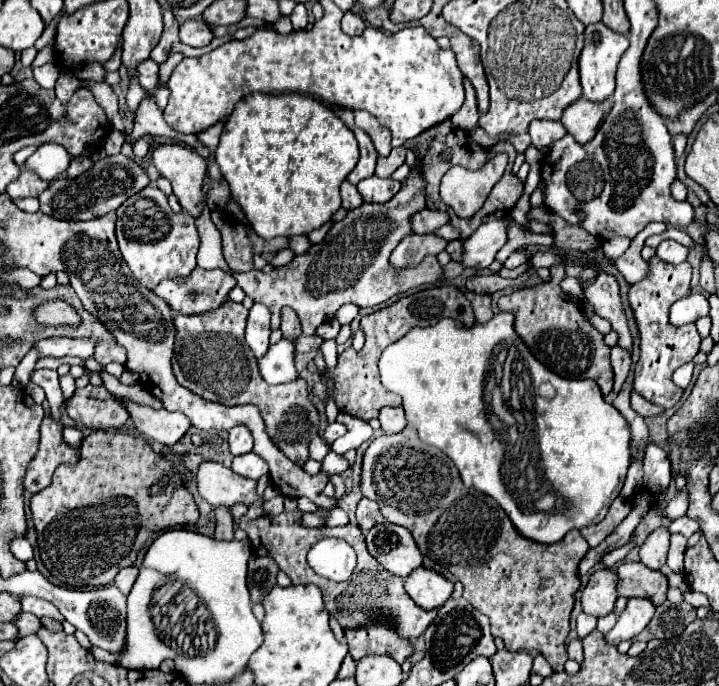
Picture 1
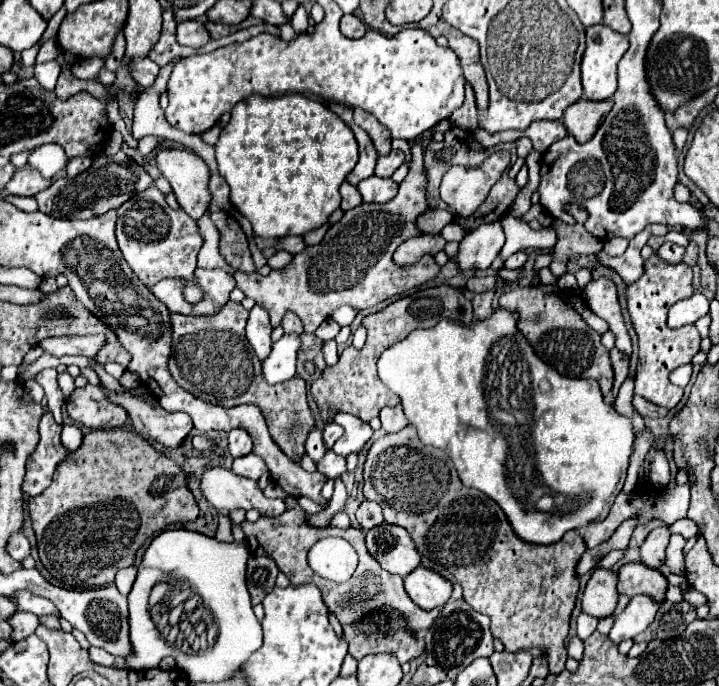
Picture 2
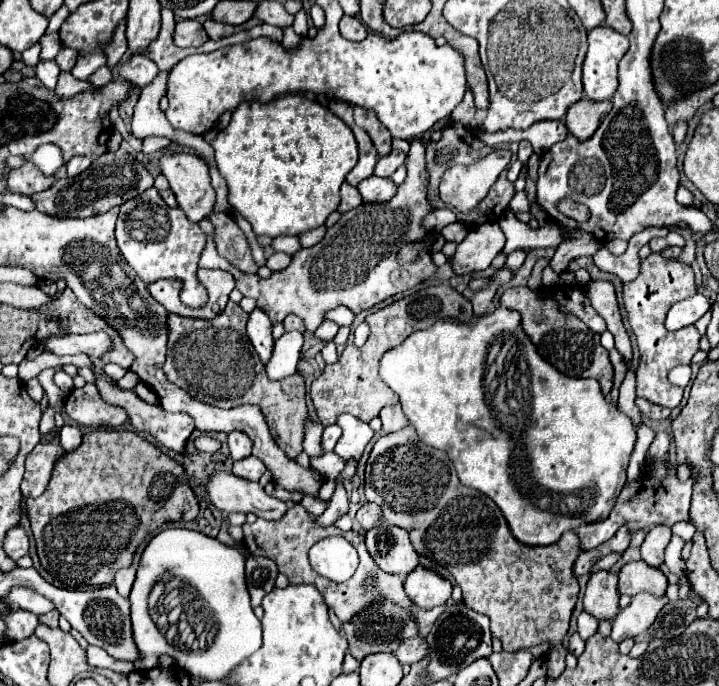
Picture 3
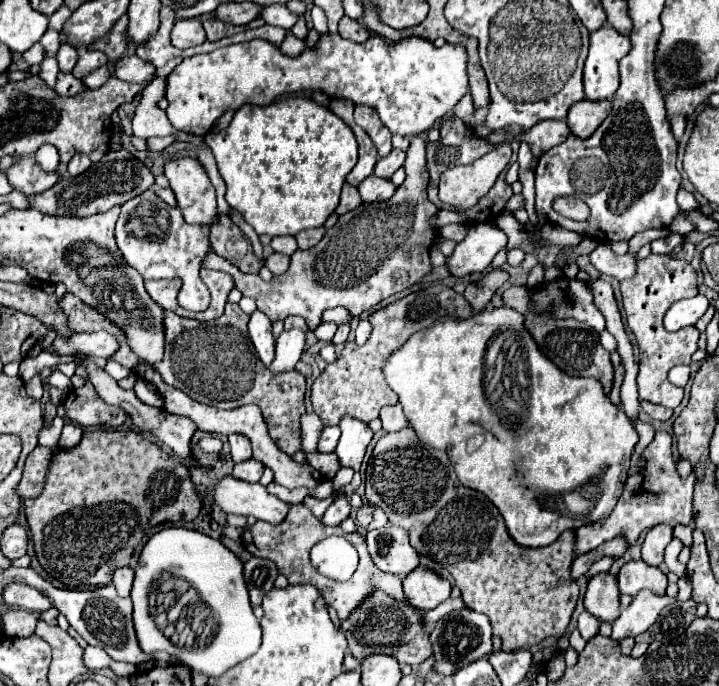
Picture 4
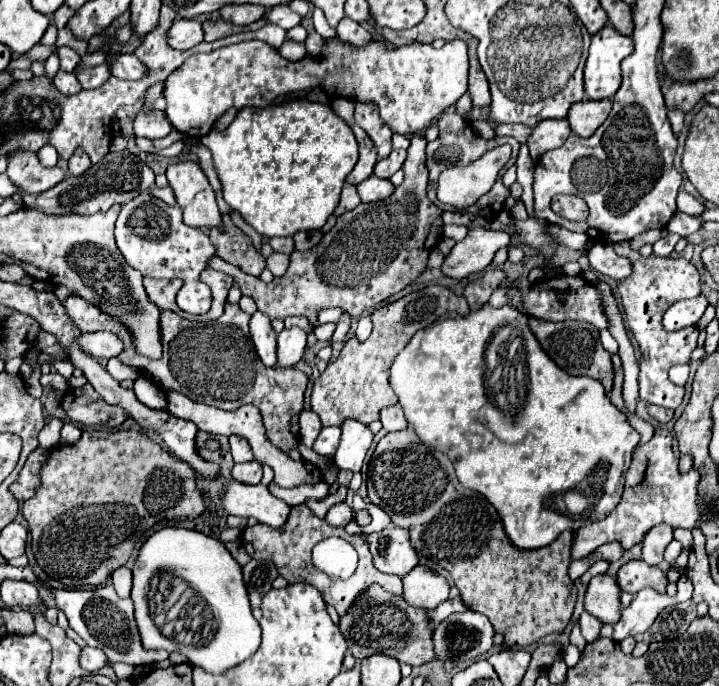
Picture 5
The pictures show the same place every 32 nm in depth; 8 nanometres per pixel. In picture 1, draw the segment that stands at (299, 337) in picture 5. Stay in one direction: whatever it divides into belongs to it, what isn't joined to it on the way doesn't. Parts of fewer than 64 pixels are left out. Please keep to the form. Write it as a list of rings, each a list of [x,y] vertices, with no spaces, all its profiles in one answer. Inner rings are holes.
[[[282,338],[280,342],[270,346],[264,358],[258,360],[260,374],[268,384],[286,384],[298,378],[294,368],[294,350],[296,350],[296,340]]]

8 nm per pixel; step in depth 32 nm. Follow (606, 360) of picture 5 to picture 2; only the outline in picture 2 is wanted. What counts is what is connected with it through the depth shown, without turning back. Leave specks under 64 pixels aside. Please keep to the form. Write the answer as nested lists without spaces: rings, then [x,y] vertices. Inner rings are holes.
[[[556,286],[536,288],[512,288],[500,296],[500,308],[520,314],[518,328],[534,346],[536,354],[568,378],[594,378],[598,380],[602,394],[606,396],[612,388],[614,372],[608,358],[608,350],[600,342],[600,334],[594,332],[572,308],[568,308],[558,296]]]

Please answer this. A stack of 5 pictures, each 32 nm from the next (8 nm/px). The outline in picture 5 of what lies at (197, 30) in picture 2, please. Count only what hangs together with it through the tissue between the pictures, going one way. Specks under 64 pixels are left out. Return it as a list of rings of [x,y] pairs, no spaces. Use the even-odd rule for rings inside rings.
[[[174,20],[168,32],[168,44],[178,50],[190,50],[204,40],[202,24],[198,20]]]

